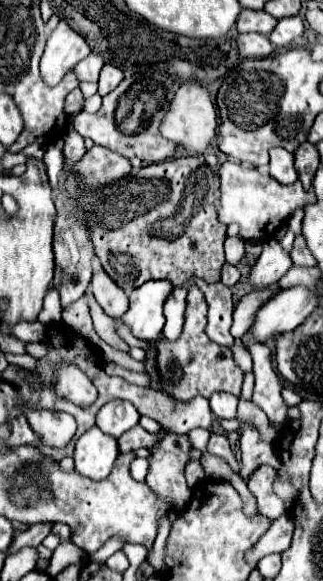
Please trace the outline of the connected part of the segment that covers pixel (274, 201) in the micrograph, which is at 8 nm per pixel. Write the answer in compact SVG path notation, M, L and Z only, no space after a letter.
M223 163L219 169L219 221L225 225L237 223L241 227L239 235L245 241L263 241L273 237L277 227L297 209L307 205L307 191L299 181L291 185L281 185L269 175L261 175L257 169L245 169L237 163Z

